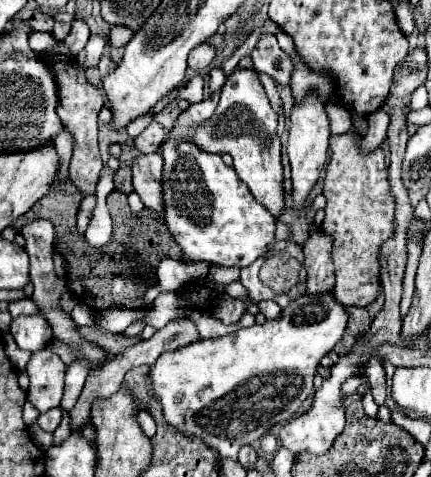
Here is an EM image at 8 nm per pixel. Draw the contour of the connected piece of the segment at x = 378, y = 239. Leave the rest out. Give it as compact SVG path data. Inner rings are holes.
M357 130L345 134L331 134L329 138L331 162L325 174L325 220L321 224L323 234L331 234L335 264L335 298L345 306L367 306L377 298L379 278L379 246L393 234L393 210L395 202L389 194L385 152L375 148L373 152L361 152Z

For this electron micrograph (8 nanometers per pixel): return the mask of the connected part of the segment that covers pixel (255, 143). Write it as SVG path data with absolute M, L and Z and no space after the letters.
M235 68L221 90L219 106L213 118L195 132L193 140L209 152L231 154L237 176L247 184L257 202L265 204L273 216L283 208L283 168L281 168L281 142L275 136L277 114L273 112L259 72L253 68Z

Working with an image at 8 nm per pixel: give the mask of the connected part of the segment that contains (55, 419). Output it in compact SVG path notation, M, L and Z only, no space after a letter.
M51 408L49 412L41 414L37 422L39 422L39 426L41 426L45 432L53 432L53 430L59 426L59 422L61 422L61 410L59 410L59 408Z

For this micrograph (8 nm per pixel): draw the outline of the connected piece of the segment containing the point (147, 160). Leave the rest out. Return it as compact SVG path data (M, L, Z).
M141 154L133 158L131 172L133 172L133 188L141 196L143 204L155 212L163 212L161 202L161 168L163 158L155 154Z

